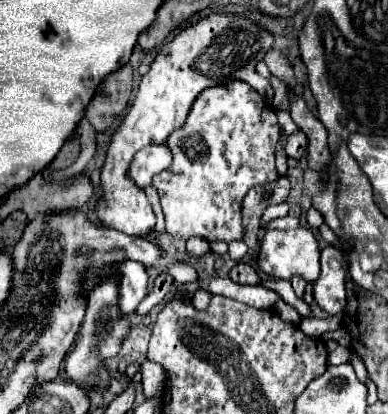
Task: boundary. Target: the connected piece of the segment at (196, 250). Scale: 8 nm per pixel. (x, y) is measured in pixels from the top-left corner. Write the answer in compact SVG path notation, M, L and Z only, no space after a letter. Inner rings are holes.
M192 237L192 239L188 239L186 251L188 251L190 257L198 259L198 257L202 257L202 255L206 255L206 253L210 251L210 243L204 241L204 239L196 239L196 237Z

